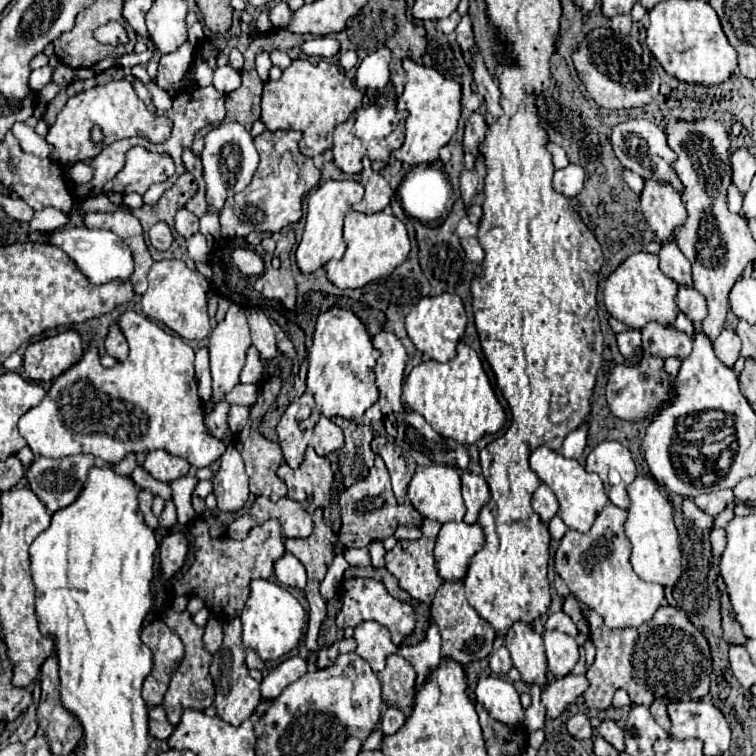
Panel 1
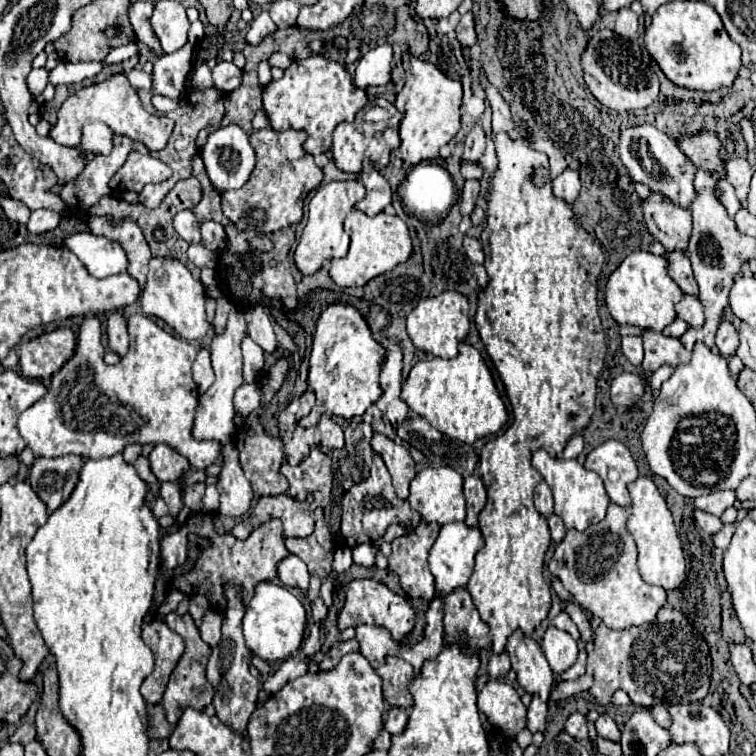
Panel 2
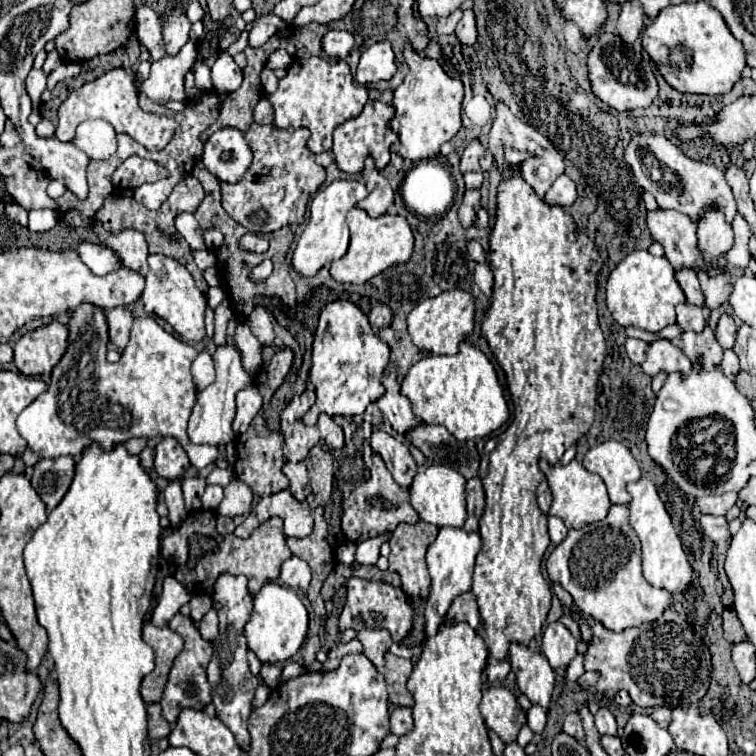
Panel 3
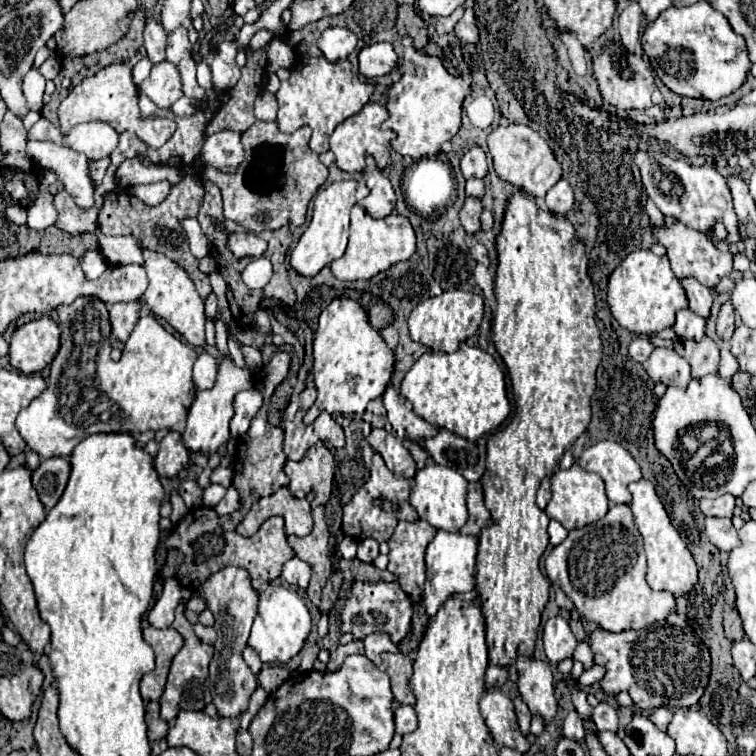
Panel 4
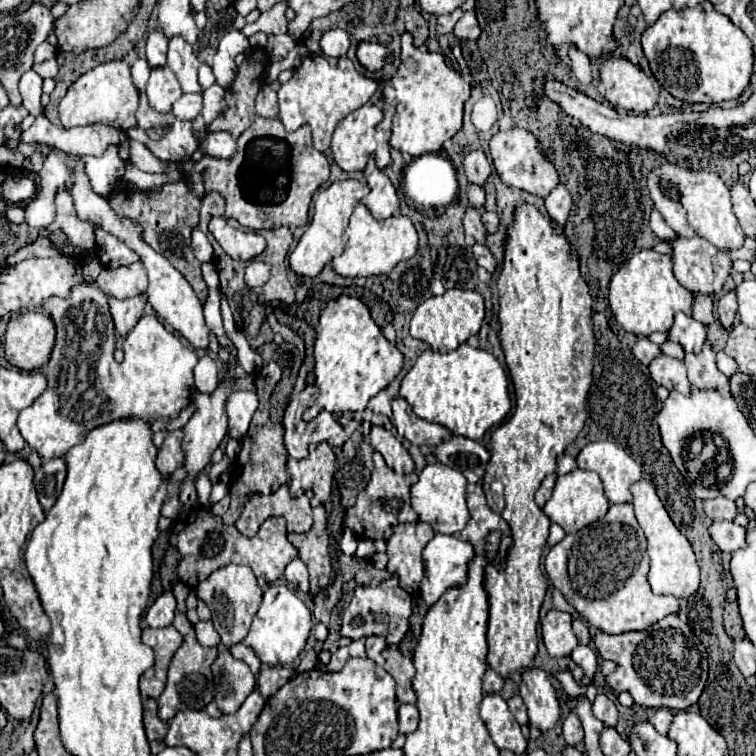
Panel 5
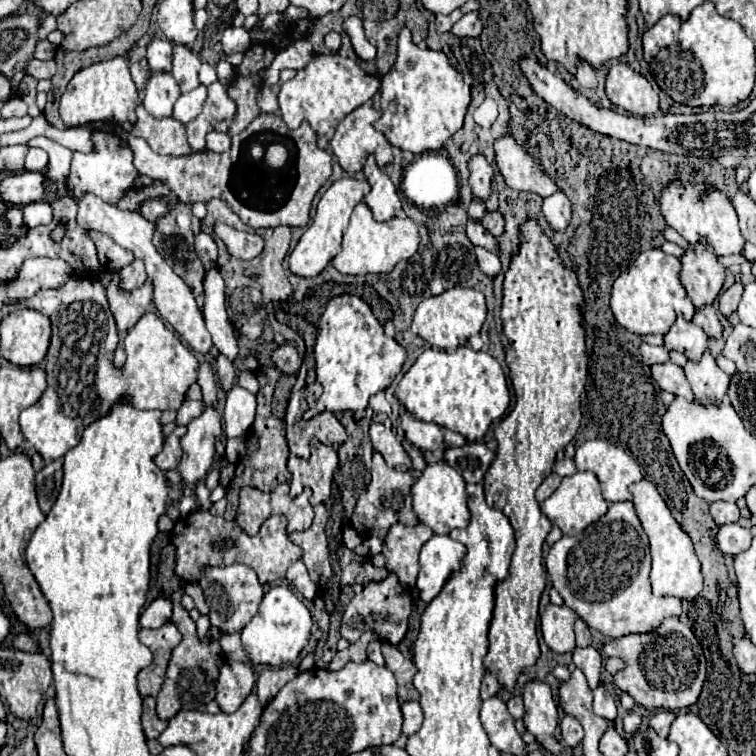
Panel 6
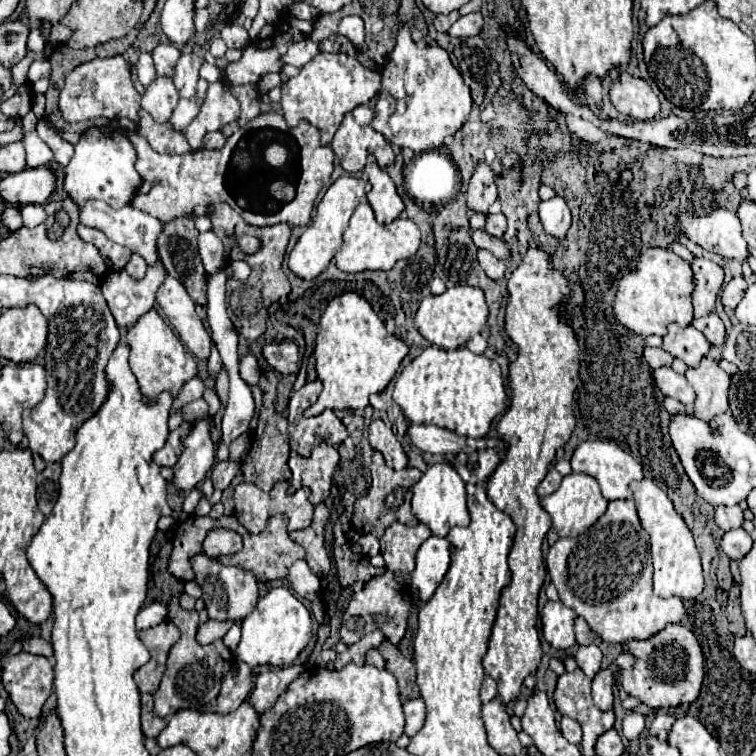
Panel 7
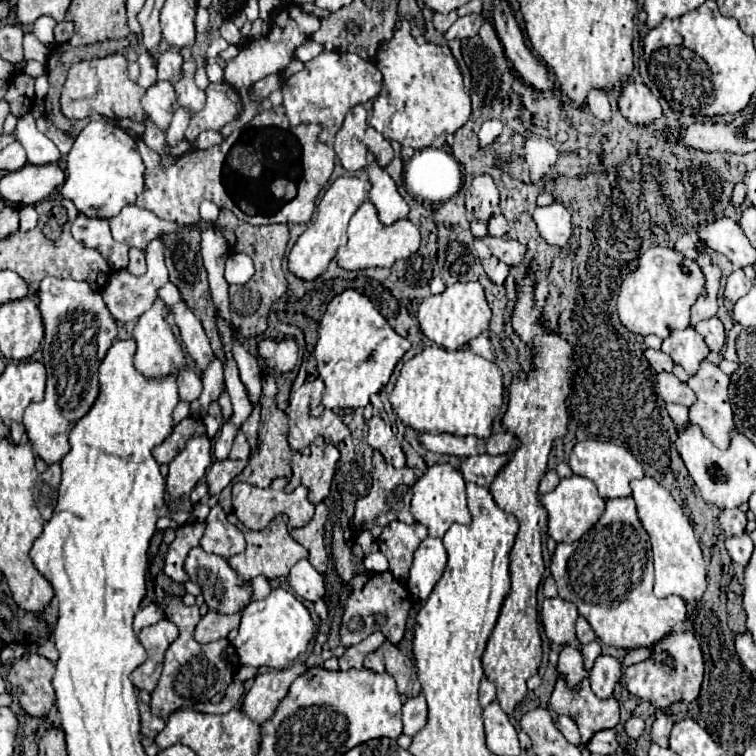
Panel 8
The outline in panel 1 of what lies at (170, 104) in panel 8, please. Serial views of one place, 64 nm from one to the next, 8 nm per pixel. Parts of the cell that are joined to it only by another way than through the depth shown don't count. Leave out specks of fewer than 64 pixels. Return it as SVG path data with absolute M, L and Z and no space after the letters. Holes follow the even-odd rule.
M190 42L182 44L176 52L164 54L158 64L156 84L164 90L168 90L172 84L178 84L192 64L192 54L194 54L194 46Z

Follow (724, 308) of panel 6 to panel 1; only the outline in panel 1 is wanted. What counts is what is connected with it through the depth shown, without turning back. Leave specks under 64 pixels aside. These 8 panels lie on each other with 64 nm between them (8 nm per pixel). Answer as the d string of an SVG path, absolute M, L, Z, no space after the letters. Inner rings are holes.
M722 330L720 336L714 340L714 352L716 358L728 366L734 368L738 356L740 356L740 338L734 330Z

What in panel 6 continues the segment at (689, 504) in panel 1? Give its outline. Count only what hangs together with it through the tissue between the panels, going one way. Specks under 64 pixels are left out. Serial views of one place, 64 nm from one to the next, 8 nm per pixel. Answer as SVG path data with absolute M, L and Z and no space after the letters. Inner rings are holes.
M724 524L724 526L718 528L718 534L716 534L718 548L724 554L730 554L730 556L736 556L738 552L748 550L750 548L750 540L752 540L750 530L742 528L738 524Z

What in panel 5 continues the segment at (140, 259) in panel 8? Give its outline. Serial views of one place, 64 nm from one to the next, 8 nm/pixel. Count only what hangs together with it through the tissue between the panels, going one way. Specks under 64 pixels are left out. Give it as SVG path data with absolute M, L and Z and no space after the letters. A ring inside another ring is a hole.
M142 262L120 268L104 268L98 276L98 286L108 298L132 298L140 296L148 288L148 276Z

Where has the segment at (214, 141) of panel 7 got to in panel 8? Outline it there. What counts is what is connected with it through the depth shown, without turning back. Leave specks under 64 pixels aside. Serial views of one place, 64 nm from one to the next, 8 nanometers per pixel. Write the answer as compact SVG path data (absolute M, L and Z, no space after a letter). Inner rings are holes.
M208 130L208 132L202 132L194 144L194 148L200 148L200 150L206 150L206 148L212 148L216 144L222 144L222 134L220 132L214 132L214 130Z

